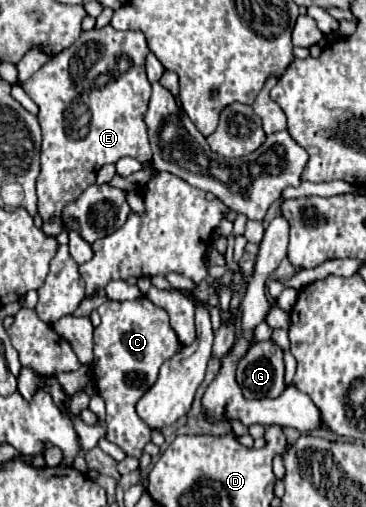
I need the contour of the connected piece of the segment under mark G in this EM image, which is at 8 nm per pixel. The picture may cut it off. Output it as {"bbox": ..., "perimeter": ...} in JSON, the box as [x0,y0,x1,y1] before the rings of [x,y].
{"bbox":[236,341,286,399],"perimeter":[[[274,341],[256,343],[238,363],[236,381],[246,399],[278,397],[286,389],[282,349]]]}

